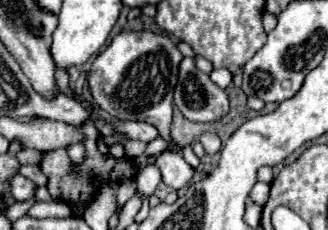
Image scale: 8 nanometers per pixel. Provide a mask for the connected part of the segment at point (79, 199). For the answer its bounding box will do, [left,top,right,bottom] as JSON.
[40,119,138,207]

